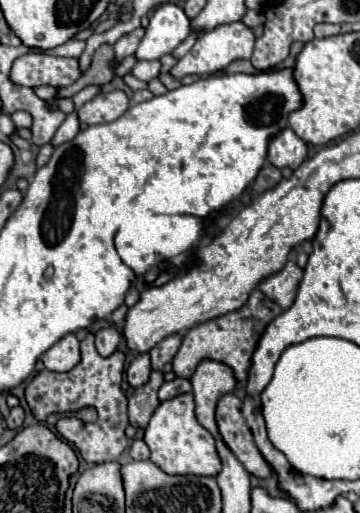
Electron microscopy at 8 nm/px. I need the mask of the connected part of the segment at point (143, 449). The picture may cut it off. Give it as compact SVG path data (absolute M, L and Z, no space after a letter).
M135 439L133 445L131 445L131 449L129 449L129 453L131 453L131 457L133 457L135 461L149 459L149 447L147 447L147 443L145 443L143 439Z

